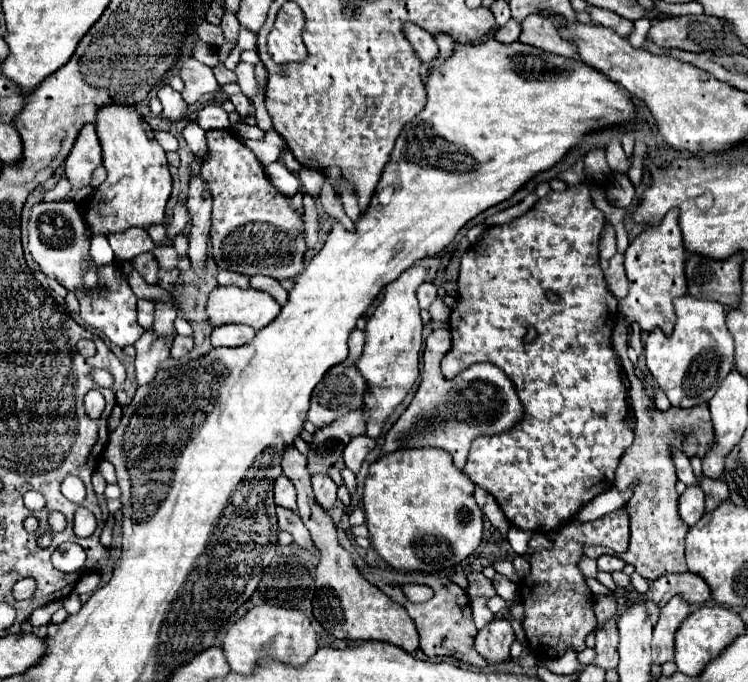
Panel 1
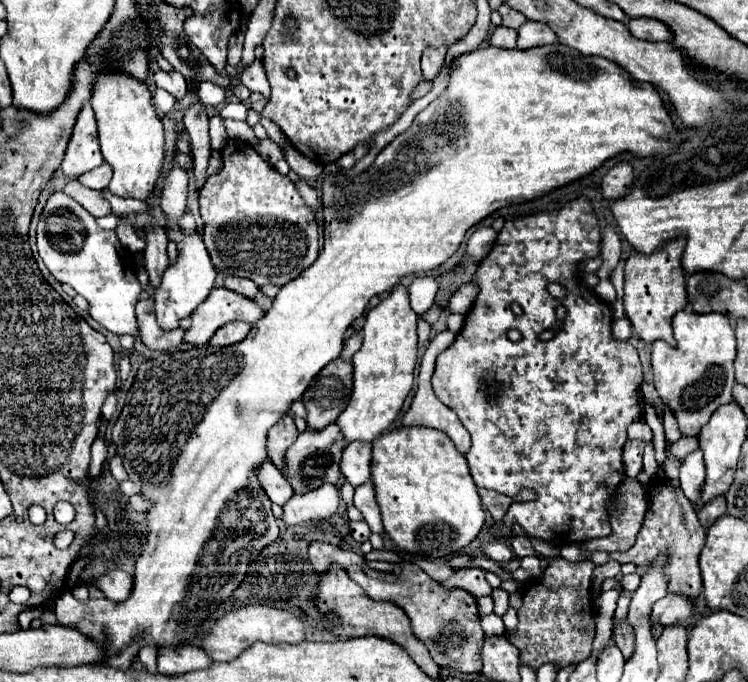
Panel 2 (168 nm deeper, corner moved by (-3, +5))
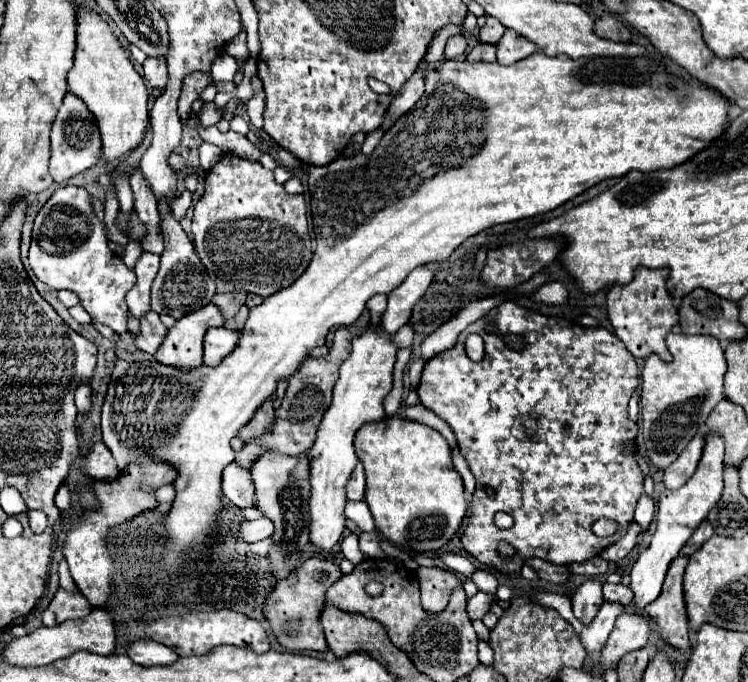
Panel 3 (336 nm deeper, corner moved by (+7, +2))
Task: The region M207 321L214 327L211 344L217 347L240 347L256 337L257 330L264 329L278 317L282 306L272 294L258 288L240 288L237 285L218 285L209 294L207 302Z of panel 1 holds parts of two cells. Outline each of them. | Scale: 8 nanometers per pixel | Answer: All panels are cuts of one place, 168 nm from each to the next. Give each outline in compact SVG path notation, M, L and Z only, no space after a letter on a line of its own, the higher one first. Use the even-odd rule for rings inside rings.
M218 285L209 294L206 309L212 327L244 324L260 330L278 317L282 306L272 294L258 288Z
M227 324L214 327L211 334L211 344L217 347L240 347L248 344L256 337L257 329L244 324Z

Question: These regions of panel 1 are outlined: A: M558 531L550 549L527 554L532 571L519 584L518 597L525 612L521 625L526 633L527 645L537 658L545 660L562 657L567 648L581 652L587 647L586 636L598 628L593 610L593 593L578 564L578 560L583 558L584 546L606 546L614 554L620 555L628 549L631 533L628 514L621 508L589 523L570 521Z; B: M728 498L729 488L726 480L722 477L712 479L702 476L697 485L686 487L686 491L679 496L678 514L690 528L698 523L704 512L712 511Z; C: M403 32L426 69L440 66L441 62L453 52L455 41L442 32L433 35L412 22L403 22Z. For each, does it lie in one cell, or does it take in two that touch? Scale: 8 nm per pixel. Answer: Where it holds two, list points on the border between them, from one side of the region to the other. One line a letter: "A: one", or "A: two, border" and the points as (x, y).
A: one
B: two, border (698, 483), (704, 496), (705, 511)
C: two, border (434, 35), (433, 39), (437, 44), (438, 53), (431, 62), (425, 65)

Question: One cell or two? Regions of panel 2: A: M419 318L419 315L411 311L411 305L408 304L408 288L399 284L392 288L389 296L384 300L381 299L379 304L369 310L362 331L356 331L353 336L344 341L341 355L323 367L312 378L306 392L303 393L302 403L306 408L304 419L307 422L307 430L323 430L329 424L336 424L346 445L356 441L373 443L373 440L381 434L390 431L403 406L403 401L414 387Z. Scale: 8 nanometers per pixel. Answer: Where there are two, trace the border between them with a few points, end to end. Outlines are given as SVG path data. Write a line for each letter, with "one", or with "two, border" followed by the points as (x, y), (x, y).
A: two, border (361, 332), (360, 348), (351, 359), (350, 398), (336, 416), (334, 423)

